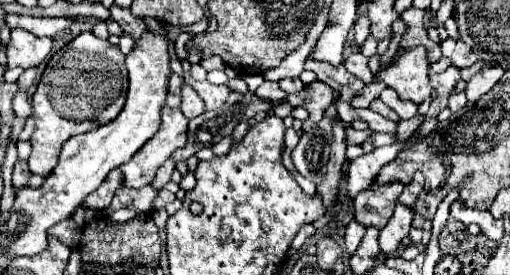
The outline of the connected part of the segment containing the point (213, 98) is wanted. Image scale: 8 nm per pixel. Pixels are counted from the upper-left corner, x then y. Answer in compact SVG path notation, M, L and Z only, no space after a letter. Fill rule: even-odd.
M188 60L181 61L183 67L184 81L201 96L201 100L205 102L205 110L217 110L225 104L227 96L229 96L229 88L223 84L223 86L215 86L215 84L209 84L207 80L199 82L199 80L193 80L190 75L190 62Z

